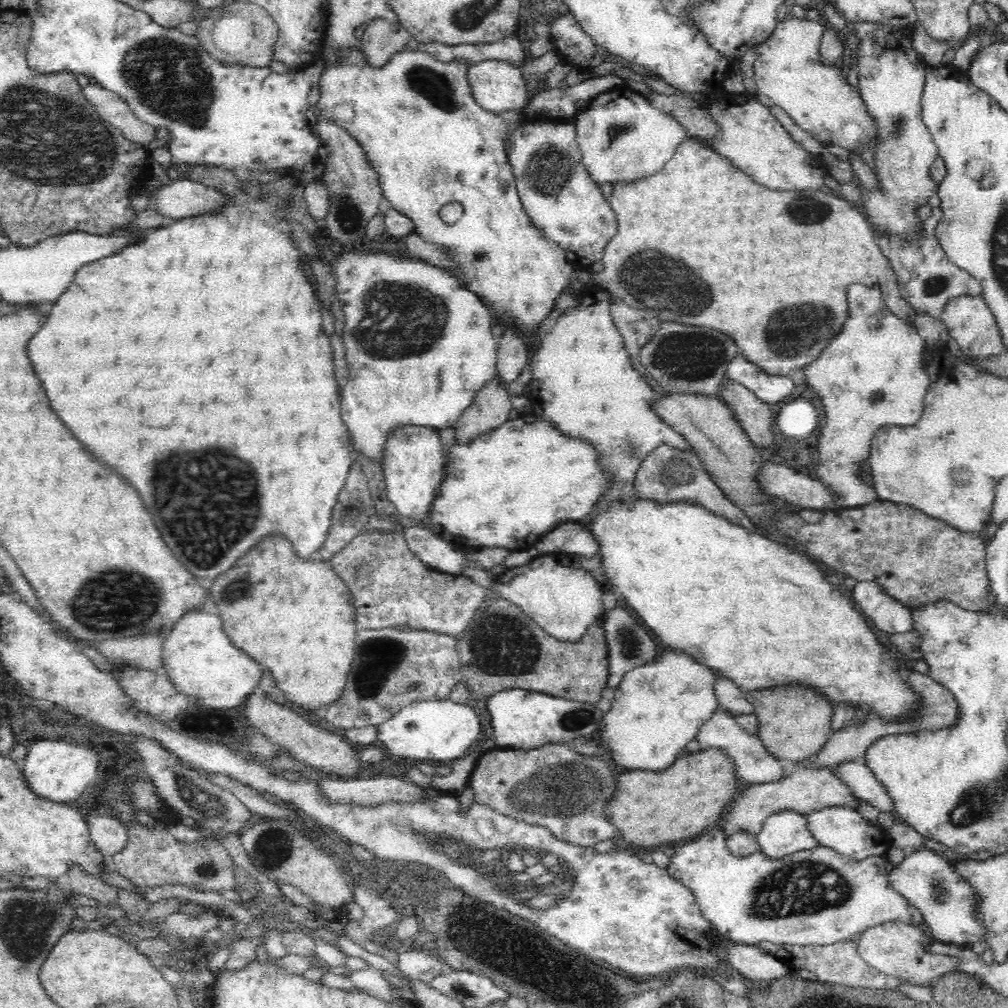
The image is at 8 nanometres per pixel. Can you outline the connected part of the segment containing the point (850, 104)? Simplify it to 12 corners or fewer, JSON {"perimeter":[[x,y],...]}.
{"perimeter":[[786,12],[756,47],[757,90],[845,153],[875,152],[876,125],[825,21]]}

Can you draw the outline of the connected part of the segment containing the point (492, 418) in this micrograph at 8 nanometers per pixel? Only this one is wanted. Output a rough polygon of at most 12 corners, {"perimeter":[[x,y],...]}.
{"perimeter":[[498,378],[475,394],[453,426],[468,444],[512,416],[512,403]]}

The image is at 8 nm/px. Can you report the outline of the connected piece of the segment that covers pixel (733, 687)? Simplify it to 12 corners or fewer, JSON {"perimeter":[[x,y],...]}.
{"perimeter":[[718,676],[719,710],[734,718],[754,713],[754,705],[734,681]]}

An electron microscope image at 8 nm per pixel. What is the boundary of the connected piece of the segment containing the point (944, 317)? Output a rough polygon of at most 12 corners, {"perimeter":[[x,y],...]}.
{"perimeter":[[983,295],[948,300],[940,319],[972,358],[1007,351]]}

